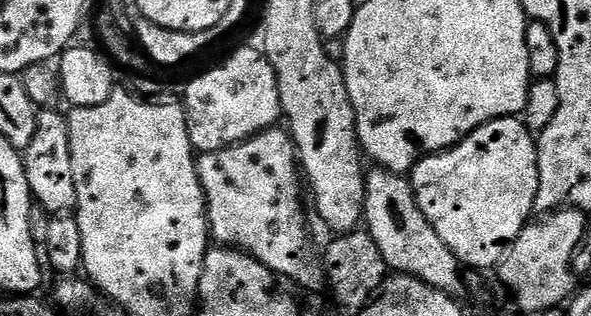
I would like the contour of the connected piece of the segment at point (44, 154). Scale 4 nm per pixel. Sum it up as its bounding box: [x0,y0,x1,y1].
[22,111,78,214]

